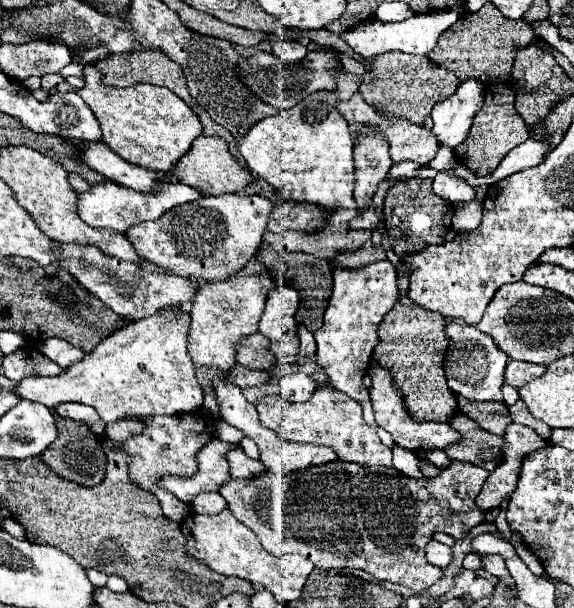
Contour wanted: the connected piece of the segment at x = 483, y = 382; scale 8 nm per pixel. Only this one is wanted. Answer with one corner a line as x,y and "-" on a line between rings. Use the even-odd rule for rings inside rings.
448,323
446,335
450,339
450,347
446,351
446,361
444,361
444,371
448,379
448,387
454,393
460,393
472,401
502,401
500,387
504,383
504,367
508,363
508,355
500,353
496,349
496,343
480,333
476,327
464,325
464,323

